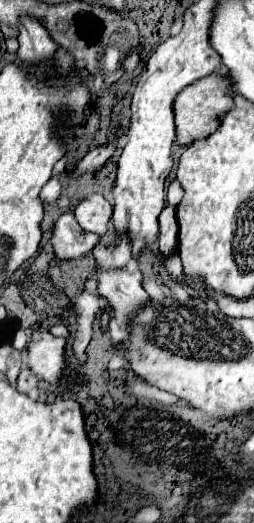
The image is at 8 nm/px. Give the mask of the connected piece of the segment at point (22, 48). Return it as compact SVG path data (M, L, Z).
M23 17L23 21L19 21L17 41L19 41L17 55L21 61L29 65L55 59L55 43L51 41L47 29L43 29L39 21L31 21L31 17Z

